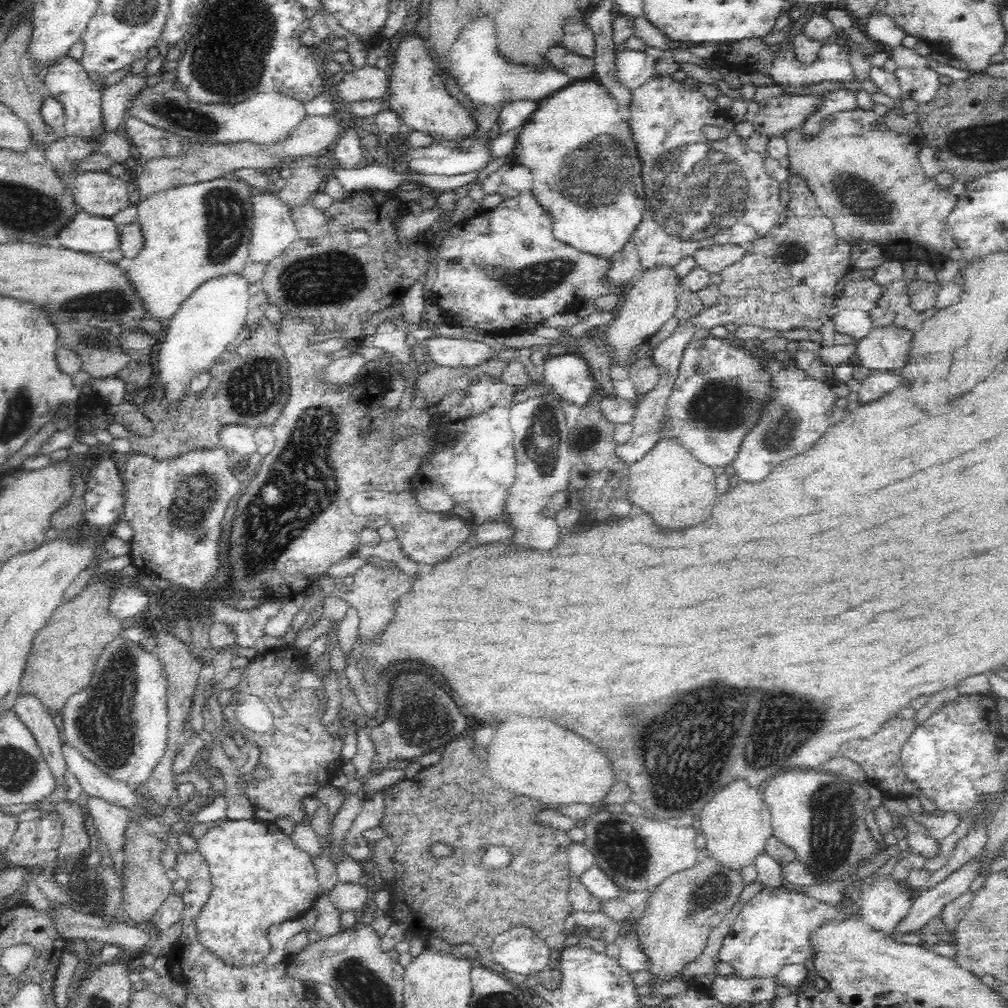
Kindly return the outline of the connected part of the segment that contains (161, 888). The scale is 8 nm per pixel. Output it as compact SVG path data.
M134 815L130 818L125 828L123 908L128 921L133 924L143 925L144 922L150 921L172 892L172 881L166 877L167 869L160 862L160 852L166 849L162 834L166 832L171 832L171 828L158 825L158 819L150 819L142 815Z

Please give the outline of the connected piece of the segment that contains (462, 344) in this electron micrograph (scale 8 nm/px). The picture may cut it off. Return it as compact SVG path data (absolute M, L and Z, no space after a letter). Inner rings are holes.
M430 337L424 347L430 362L441 367L466 368L496 355L486 343L462 338Z

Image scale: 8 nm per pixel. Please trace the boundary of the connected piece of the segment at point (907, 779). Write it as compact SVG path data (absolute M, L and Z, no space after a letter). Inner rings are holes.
M892 718L884 723L874 736L868 739L853 739L844 742L840 746L839 754L849 760L857 762L864 769L867 776L867 781L879 788L883 797L891 799L905 799L919 789L919 784L916 784L906 772L903 771L902 752L904 744L911 738L920 724L916 724L916 720Z

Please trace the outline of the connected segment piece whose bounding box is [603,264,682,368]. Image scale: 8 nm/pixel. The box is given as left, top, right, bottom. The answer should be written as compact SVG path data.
M657 264L656 267L642 271L634 282L627 287L621 303L615 311L615 319L607 326L604 334L605 344L611 346L611 351L605 353L609 358L615 356L617 363L627 368L631 364L630 356L639 346L652 337L661 325L675 316L677 294L681 288L681 276L676 267Z

